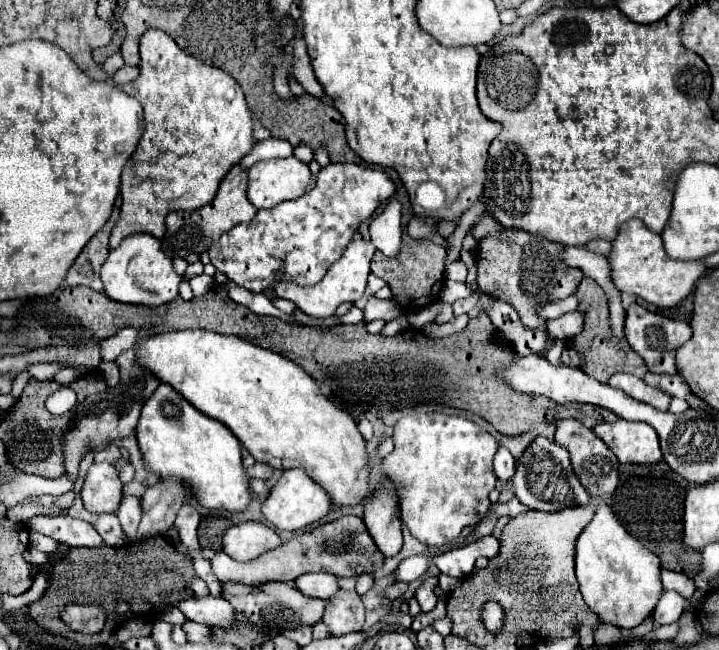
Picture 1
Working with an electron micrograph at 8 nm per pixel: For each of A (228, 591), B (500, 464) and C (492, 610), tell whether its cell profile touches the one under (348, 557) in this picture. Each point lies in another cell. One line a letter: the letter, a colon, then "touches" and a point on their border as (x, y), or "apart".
A: touches (253, 584)
B: apart
C: apart

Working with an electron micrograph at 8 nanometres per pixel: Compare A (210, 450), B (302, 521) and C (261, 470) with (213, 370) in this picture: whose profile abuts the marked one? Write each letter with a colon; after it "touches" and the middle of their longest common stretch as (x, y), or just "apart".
A: touches (204, 413)
B: touches (312, 480)
C: touches (266, 464)

